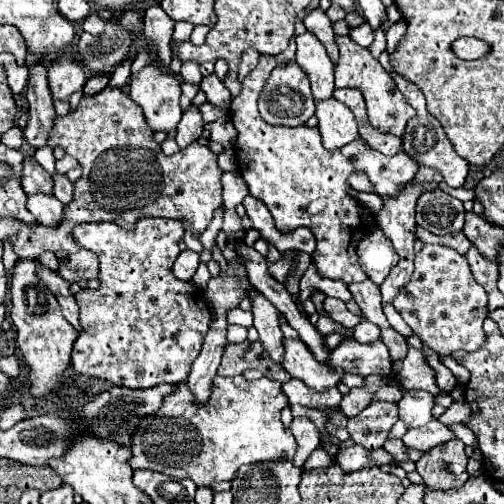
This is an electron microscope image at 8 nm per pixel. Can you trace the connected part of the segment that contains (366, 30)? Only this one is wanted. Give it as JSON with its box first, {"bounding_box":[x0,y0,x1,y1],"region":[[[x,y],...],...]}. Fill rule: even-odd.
{"bounding_box":[349,23,373,47],"region":[[[365,23],[363,25],[359,25],[359,27],[355,27],[355,29],[351,29],[351,33],[349,33],[349,37],[357,43],[357,45],[363,45],[363,47],[369,47],[371,43],[373,43],[373,31],[371,31],[371,27],[367,27]]]}

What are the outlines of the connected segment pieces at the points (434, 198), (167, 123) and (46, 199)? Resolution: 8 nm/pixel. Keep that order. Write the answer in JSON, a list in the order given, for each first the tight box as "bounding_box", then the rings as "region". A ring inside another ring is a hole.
[{"bounding_box":[417,189,465,235],"region":[[[435,189],[427,191],[417,201],[417,225],[431,227],[437,225],[443,229],[443,235],[463,229],[465,209],[463,203],[449,193]]]},{"bounding_box":[129,65,183,131],"region":[[[147,65],[131,79],[129,95],[141,105],[153,131],[171,131],[177,127],[183,111],[179,107],[181,83],[175,73]]]},{"bounding_box":[27,193,63,227],"region":[[[45,193],[27,195],[27,209],[35,215],[39,223],[47,227],[59,225],[63,215],[63,203],[59,203],[59,199],[55,199],[53,195],[45,195]]]}]

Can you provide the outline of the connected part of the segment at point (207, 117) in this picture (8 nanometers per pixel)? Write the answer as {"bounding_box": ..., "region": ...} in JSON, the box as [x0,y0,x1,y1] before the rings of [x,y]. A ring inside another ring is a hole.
{"bounding_box":[199,103,225,123],"region":[[[203,103],[199,109],[201,109],[201,115],[203,115],[205,123],[211,123],[211,121],[215,121],[215,119],[219,119],[219,117],[225,115],[223,109],[219,109],[219,107],[211,105],[211,103]]]}

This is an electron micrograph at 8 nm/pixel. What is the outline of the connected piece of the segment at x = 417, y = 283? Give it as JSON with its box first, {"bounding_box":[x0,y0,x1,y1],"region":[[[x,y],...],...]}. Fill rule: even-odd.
{"bounding_box":[393,245,489,355],"region":[[[423,245],[415,255],[415,273],[411,281],[397,293],[393,307],[401,313],[405,323],[417,333],[425,347],[435,349],[439,355],[453,351],[477,351],[483,341],[483,321],[489,317],[487,293],[475,283],[465,255],[443,245]]]}

